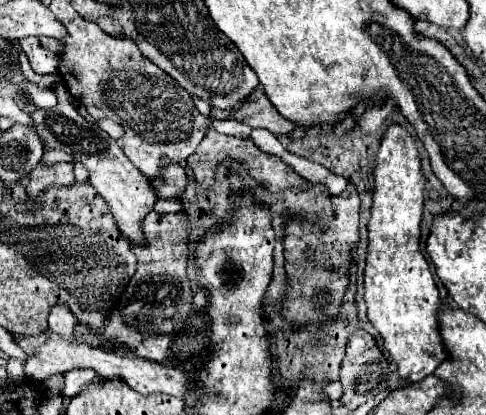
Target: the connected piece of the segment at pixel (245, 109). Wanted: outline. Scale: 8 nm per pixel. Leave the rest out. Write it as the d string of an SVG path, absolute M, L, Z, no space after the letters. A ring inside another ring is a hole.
M258 85L238 107L234 109L210 109L210 119L234 119L234 121L242 121L248 127L256 129L268 129L272 135L286 135L294 129L294 123L290 123L288 119L284 119L276 107L268 101L268 97L264 95L264 89Z

